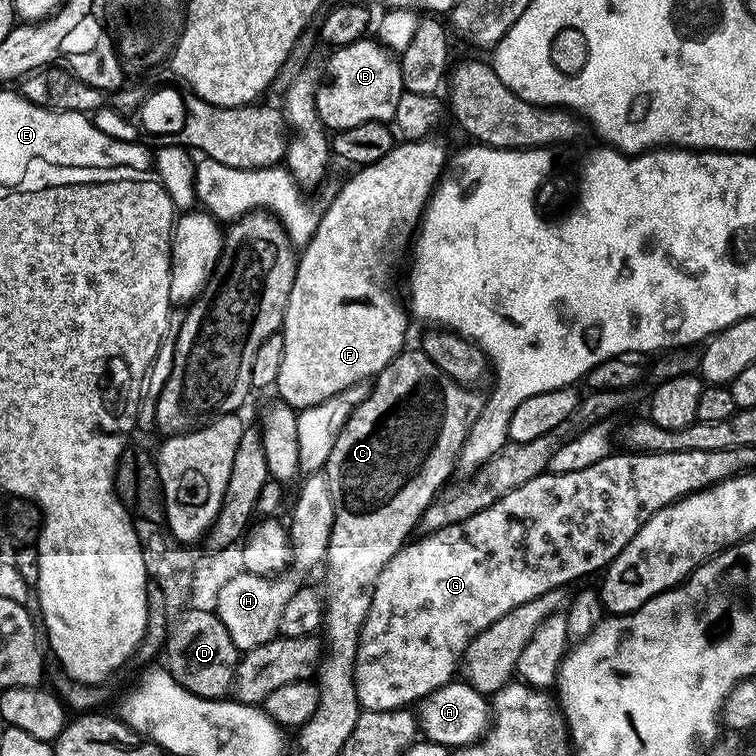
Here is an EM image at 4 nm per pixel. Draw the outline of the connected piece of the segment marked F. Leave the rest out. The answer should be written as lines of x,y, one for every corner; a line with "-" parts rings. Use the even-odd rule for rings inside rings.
425,138
422,140
404,140
403,142
393,143
390,154
385,154
383,158
378,158
378,162
357,167
356,172
340,189
336,192
336,197
328,204
328,209
320,212
320,221
310,238
310,242
299,253
296,261
296,277
294,286
290,290
290,298
286,302
286,314
282,331
284,333
284,349
282,350
282,367
278,370
278,378
274,385
274,392
279,399
283,400
292,408
297,410
318,406
326,402
326,398
334,398
334,394
344,392
347,388
355,388
363,385
363,380
371,381
380,375
384,369
393,360
394,357
405,351
406,344
404,339
408,336
409,313
405,305
396,301
396,296
390,289
384,285
384,279
388,276
388,255
396,252
404,244
404,239
413,235
414,229
420,223
420,217
424,215
424,210
428,206
428,199
432,197
432,189
440,183
440,177
443,176
445,167
450,159
450,152
444,149
444,144
437,138

